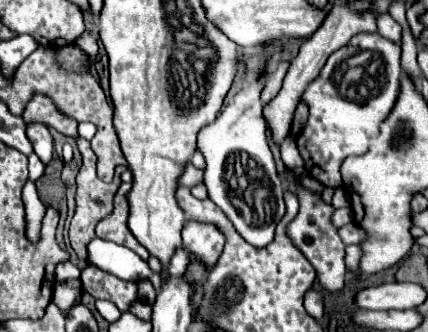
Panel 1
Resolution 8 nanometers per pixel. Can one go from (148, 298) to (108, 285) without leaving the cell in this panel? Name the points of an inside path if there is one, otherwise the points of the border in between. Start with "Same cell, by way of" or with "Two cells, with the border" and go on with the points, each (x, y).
Two cells, with the border (137, 283), (139, 295), (138, 302)

